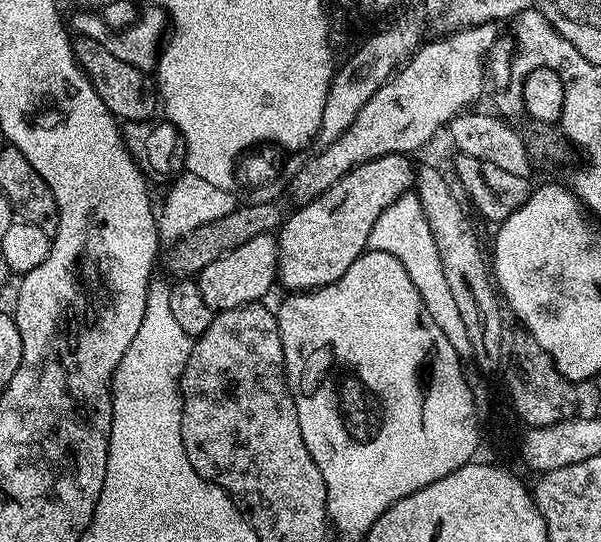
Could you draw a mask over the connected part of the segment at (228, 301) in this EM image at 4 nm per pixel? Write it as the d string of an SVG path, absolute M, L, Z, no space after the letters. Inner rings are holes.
M272 235L251 238L251 242L243 242L243 246L215 258L211 266L207 266L196 277L199 294L203 294L203 302L212 308L214 313L226 312L244 304L255 304L264 301L265 295L272 290L277 280L277 241Z

